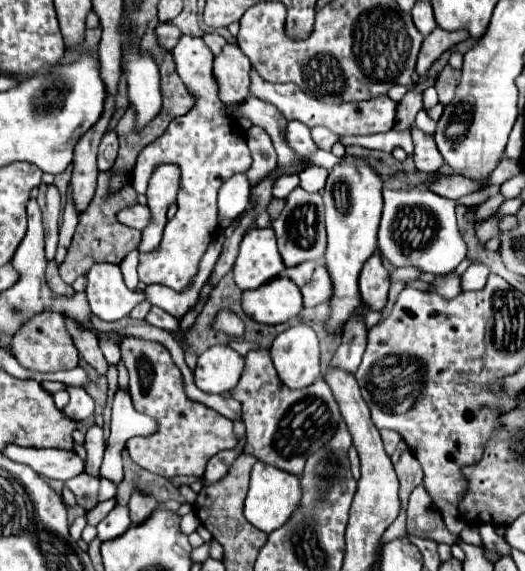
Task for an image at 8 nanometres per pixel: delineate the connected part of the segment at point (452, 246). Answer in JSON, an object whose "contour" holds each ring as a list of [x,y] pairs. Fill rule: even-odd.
{"contour":[[[383,188],[383,212],[380,220],[380,230],[378,230],[378,248],[380,252],[384,252],[384,256],[388,256],[388,260],[392,260],[392,264],[400,266],[416,266],[422,272],[430,272],[430,274],[448,274],[452,272],[464,258],[466,258],[466,244],[458,232],[456,226],[456,214],[454,214],[454,200],[442,198],[430,190],[390,190]],[[414,212],[426,212],[434,218],[434,226],[432,226],[432,234],[430,238],[424,242],[422,248],[410,248],[408,252],[404,252],[402,242],[398,242],[396,232],[398,232],[398,222],[400,216],[414,216]]]}

